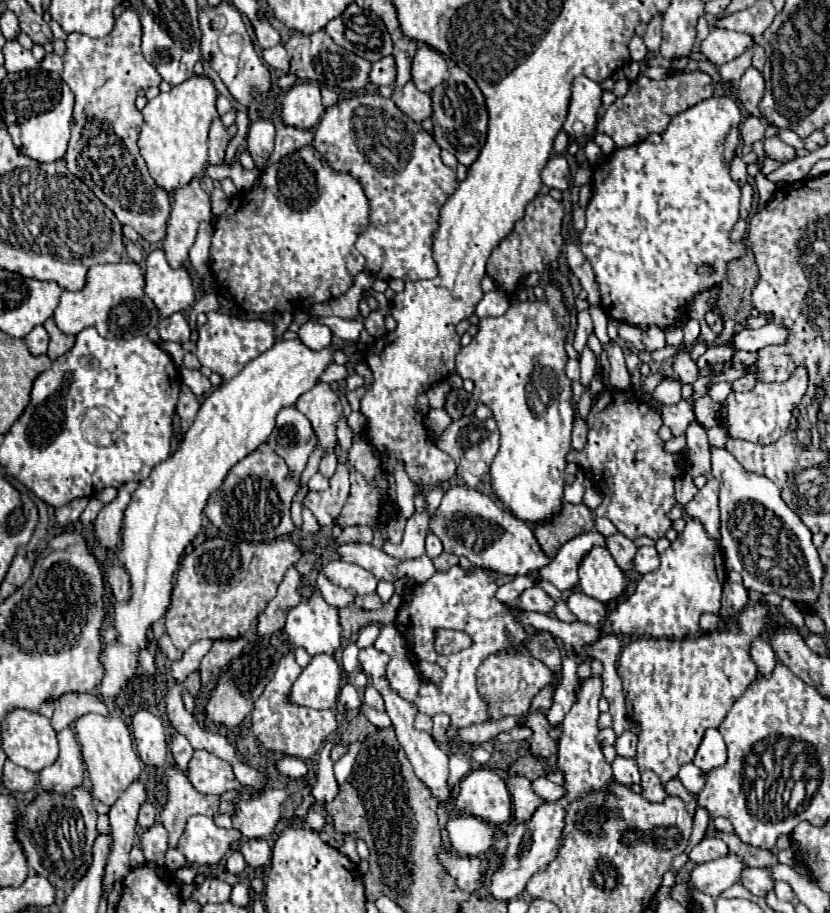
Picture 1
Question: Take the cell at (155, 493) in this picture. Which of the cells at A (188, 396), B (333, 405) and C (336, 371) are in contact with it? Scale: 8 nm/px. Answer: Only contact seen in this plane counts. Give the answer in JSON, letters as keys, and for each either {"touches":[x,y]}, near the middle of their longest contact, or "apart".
{"A":{"touches":[194,417]},"B":{"touches":[304,392]},"C":{"touches":[324,371]}}

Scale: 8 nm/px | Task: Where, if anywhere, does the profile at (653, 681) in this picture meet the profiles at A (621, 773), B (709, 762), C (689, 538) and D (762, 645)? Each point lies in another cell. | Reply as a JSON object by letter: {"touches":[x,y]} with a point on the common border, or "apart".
{"A":{"touches":[637,766]},"B":{"touches":[702,740]},"C":{"touches":[666,637]},"D":{"touches":[750,653]}}

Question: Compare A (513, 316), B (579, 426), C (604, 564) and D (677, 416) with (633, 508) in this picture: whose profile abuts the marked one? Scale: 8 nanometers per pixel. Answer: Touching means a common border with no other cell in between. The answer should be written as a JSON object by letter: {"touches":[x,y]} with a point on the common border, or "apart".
{"A":{"touches":[566,455]},"B":{"touches":[586,436]},"C":"apart","D":{"touches":[659,416]}}

